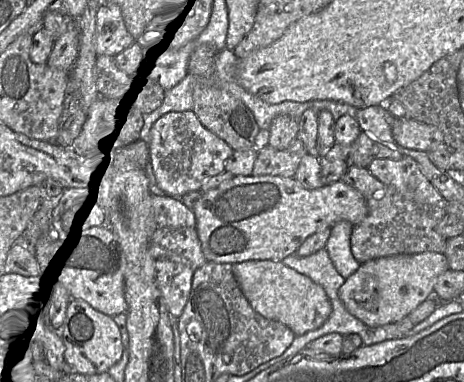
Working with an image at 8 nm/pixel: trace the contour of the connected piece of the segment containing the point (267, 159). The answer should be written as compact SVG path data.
M298 137L284 150L277 150L268 144L257 153L252 174L294 178L306 154L305 146Z

